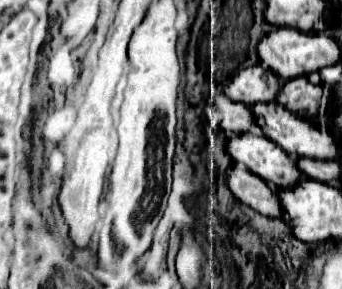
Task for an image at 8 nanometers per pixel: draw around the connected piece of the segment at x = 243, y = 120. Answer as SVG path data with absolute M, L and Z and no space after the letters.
M223 94L213 98L207 114L211 118L217 118L219 126L227 134L243 134L251 130L251 112L247 112L247 106L233 102Z

